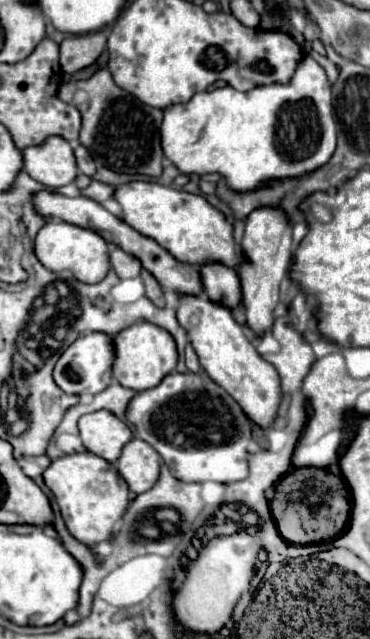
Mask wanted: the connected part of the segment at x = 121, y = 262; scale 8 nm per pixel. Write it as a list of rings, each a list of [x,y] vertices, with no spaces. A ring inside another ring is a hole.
[[[112,246],[110,248],[110,266],[114,268],[114,272],[120,276],[120,278],[132,278],[132,276],[138,276],[142,266],[140,262],[126,254],[124,250],[120,250],[118,246]]]

